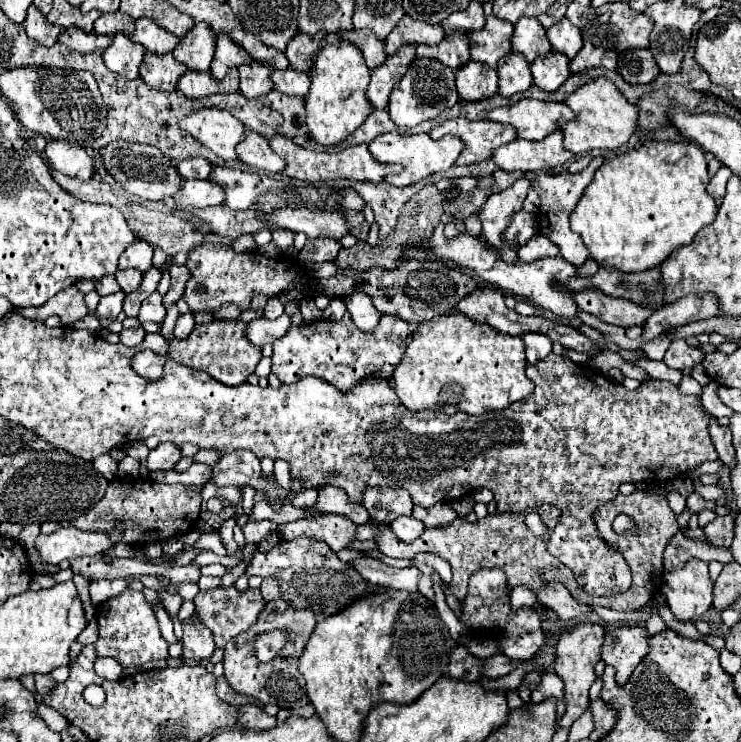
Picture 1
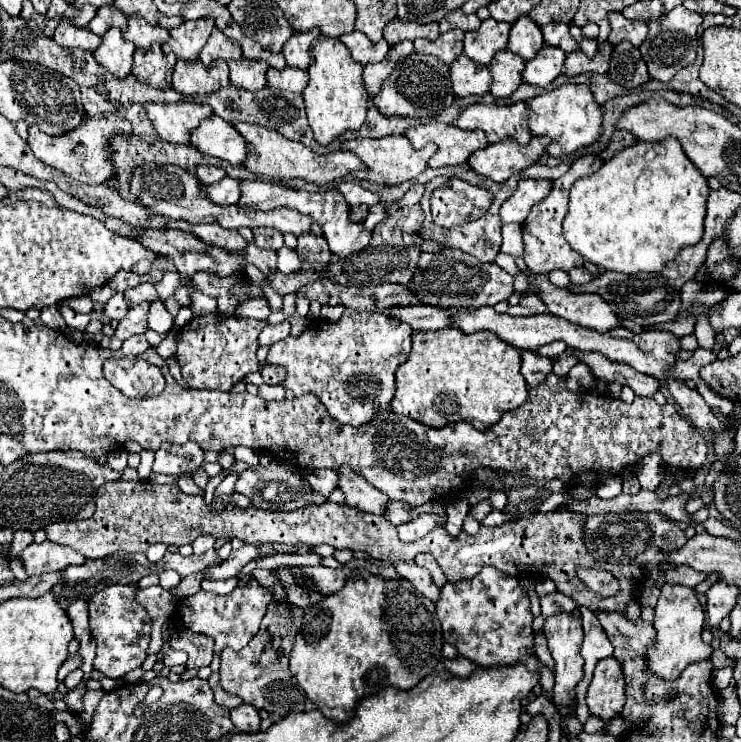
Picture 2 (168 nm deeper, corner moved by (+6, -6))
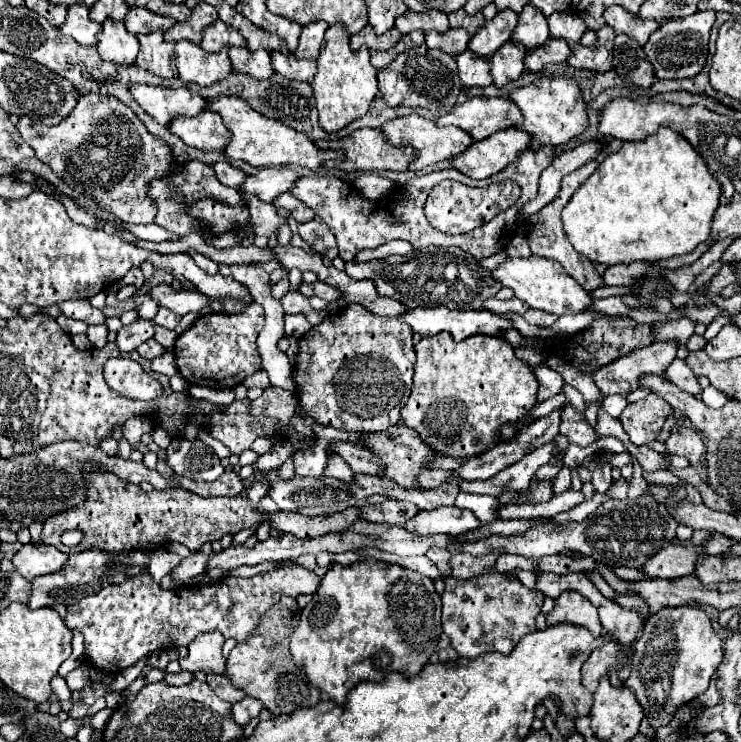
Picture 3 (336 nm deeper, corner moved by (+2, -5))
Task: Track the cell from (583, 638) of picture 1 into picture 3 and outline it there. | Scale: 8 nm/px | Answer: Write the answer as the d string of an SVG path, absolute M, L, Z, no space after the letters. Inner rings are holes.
M563 591L555 599L555 607L547 613L547 623L573 623L587 627L593 635L603 633L603 625L597 617L597 609L577 591Z

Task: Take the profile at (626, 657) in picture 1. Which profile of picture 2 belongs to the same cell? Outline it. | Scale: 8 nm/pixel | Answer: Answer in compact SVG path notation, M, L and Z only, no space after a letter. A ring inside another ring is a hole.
M615 656L603 658L593 670L593 678L587 690L589 712L609 720L619 716L625 704L625 678L621 662Z

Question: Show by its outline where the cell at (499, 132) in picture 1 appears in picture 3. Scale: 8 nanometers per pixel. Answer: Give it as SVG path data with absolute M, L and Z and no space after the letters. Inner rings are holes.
M411 113L407 117L397 117L397 119L381 125L379 131L385 135L385 139L391 145L397 145L397 147L407 147L409 145L409 147L413 147L415 159L409 163L409 171L419 171L419 169L423 169L427 165L433 165L437 161L451 159L457 153L465 151L465 147L469 147L473 143L473 139L465 131L461 131L457 127L437 127L437 125L433 125L433 121L423 119L417 113Z

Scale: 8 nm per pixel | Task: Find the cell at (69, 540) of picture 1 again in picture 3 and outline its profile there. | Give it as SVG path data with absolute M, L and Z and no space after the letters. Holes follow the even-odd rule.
M27 543L15 553L13 565L27 581L33 581L37 575L47 575L47 573L59 571L63 567L65 559L67 559L67 555L61 553L59 549L53 549L51 545Z

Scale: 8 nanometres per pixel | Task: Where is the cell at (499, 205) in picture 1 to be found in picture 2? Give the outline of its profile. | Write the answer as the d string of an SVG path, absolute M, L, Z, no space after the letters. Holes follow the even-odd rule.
M519 180L517 190L503 202L499 216L503 220L503 224L509 222L517 222L523 224L531 206L545 198L545 194L549 192L551 180Z

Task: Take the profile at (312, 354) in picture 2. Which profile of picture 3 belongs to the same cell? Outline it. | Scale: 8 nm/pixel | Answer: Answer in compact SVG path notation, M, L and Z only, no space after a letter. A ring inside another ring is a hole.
M345 305L335 315L327 315L317 327L299 339L299 357L295 365L299 367L295 373L295 383L299 387L299 403L305 415L335 429L381 433L393 425L399 425L401 409L413 387L413 331L405 325L405 321L377 317L361 305Z

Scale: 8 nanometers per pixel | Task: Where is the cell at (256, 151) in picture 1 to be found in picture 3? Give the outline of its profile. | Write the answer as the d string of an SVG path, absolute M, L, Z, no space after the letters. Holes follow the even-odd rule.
M201 111L195 117L177 115L169 121L167 129L179 135L189 147L201 151L225 151L225 145L229 143L229 131L213 111Z

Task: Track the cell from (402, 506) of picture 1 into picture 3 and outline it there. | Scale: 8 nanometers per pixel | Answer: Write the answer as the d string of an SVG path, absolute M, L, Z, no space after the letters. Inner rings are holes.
M333 455L327 459L327 467L323 471L325 477L335 477L335 479L341 479L345 483L351 483L353 481L353 471L351 467L339 457L339 455Z

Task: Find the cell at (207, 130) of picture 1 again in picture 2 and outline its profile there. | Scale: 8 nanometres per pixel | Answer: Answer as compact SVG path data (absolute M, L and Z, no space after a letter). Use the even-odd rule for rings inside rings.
M177 102L177 104L147 104L149 120L165 142L191 146L191 132L205 120L213 110L207 104Z

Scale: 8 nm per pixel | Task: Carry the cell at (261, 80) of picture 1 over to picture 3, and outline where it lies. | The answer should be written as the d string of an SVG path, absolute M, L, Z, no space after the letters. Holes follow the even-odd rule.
M229 47L229 57L233 63L233 71L249 73L257 79L265 79L273 75L271 55L265 49L249 51L247 47Z

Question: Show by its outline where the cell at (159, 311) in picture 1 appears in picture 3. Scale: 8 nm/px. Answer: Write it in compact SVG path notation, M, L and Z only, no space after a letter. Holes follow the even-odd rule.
M161 307L161 309L159 309L159 313L155 315L155 319L153 319L153 321L155 321L155 323L159 323L161 327L175 329L175 327L179 325L179 321L181 321L181 315L177 315L177 313L173 313L173 311L169 311L169 309Z

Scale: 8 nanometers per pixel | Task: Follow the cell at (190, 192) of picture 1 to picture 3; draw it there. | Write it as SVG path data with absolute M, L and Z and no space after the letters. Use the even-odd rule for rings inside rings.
M269 167L269 169L261 169L257 175L247 177L245 185L241 185L239 189L243 193L255 195L261 201L271 203L275 197L291 191L295 187L297 179L299 179L299 175L293 169Z

